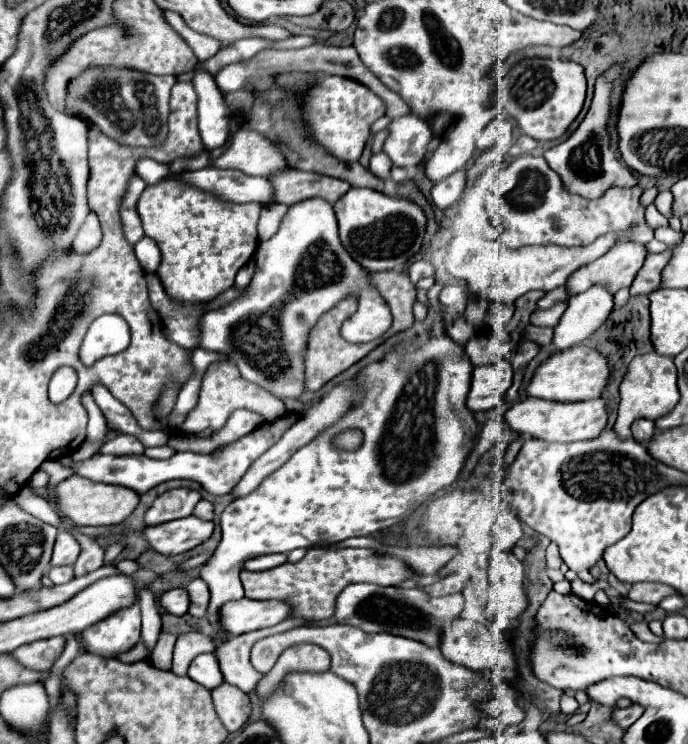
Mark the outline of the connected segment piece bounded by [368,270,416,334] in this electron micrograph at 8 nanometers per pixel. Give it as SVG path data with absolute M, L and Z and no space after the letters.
M394 270L368 274L368 278L370 284L388 302L390 310L394 310L394 334L408 330L414 322L412 304L416 300L416 284L410 282L406 272L394 272Z

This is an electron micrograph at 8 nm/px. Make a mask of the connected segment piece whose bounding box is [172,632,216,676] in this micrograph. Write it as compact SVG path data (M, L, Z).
M188 632L182 634L176 642L174 648L174 664L172 664L172 672L182 676L188 672L188 666L192 664L194 656L202 654L202 652L214 652L214 642L210 638L206 638L200 632Z

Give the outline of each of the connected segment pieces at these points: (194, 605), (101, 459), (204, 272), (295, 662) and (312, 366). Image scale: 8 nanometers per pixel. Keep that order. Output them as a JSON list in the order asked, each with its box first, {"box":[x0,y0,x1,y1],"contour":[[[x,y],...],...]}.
[{"box":[186,578,210,618],"contour":[[[196,578],[196,580],[192,580],[186,586],[186,592],[190,596],[190,610],[188,610],[188,614],[196,616],[196,618],[204,618],[206,616],[206,608],[208,608],[208,600],[210,600],[208,586],[200,578]]]},{"box":[60,412,300,496],"contour":[[[294,412],[284,414],[282,418],[276,418],[272,422],[264,422],[264,426],[258,426],[256,430],[252,430],[250,434],[234,440],[232,444],[226,444],[210,454],[198,454],[198,452],[176,452],[172,458],[166,460],[152,460],[144,454],[140,456],[104,456],[104,454],[94,454],[87,460],[82,462],[74,462],[70,456],[61,458],[60,463],[71,468],[76,475],[79,475],[94,482],[104,482],[104,484],[118,484],[118,486],[126,486],[136,490],[138,494],[148,492],[150,488],[168,482],[168,480],[192,480],[198,482],[206,492],[214,494],[214,496],[222,496],[228,494],[232,490],[232,486],[236,486],[236,482],[244,476],[244,470],[248,470],[248,466],[262,456],[274,442],[280,440],[280,436],[294,426],[294,422],[300,416]]]},{"box":[138,182,262,302],"contour":[[[160,182],[146,186],[138,202],[138,214],[146,236],[158,242],[162,260],[156,270],[166,294],[176,302],[210,302],[220,292],[234,286],[236,272],[258,248],[257,224],[262,206],[218,202],[212,194],[180,186],[180,182]]]},{"box":[256,644,330,700],"contour":[[[300,644],[284,650],[284,654],[278,658],[274,668],[262,676],[262,680],[256,684],[256,694],[260,700],[266,700],[266,696],[274,694],[280,682],[292,672],[328,672],[330,670],[330,654],[314,644]]]},{"box":[304,296,384,392],"contour":[[[346,296],[332,310],[322,314],[320,320],[316,322],[316,326],[310,330],[312,340],[310,340],[310,348],[306,350],[306,382],[304,382],[306,390],[310,390],[310,392],[320,390],[328,380],[332,380],[340,372],[348,370],[352,364],[356,364],[360,358],[364,358],[372,348],[376,348],[384,340],[384,338],[378,338],[378,340],[372,340],[372,342],[366,342],[366,344],[352,344],[352,342],[346,342],[340,336],[342,322],[346,318],[350,318],[356,312],[356,308],[358,308],[358,298],[356,296]]]}]

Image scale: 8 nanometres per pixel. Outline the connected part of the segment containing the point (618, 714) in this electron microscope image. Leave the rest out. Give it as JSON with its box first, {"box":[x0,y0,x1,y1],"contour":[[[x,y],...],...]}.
{"box":[614,704,644,728],"contour":[[[632,704],[632,706],[628,706],[628,708],[616,708],[614,710],[614,722],[620,726],[620,728],[628,728],[632,722],[636,722],[636,718],[640,718],[640,714],[644,712],[644,708],[642,706],[638,706],[638,704]]]}

